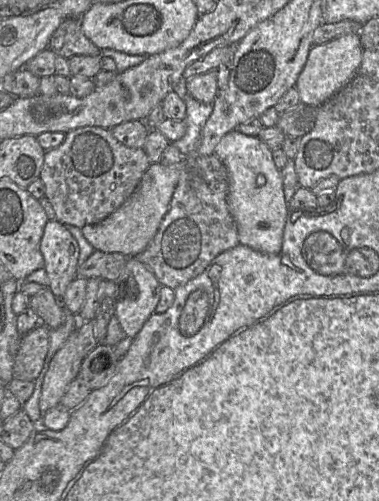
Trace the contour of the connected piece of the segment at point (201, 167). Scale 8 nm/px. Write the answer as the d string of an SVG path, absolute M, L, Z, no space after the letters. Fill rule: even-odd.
M215 153L185 158L169 210L146 249L134 258L148 267L162 286L173 290L203 273L220 253L240 244L237 226L227 203L227 194L228 171Z

